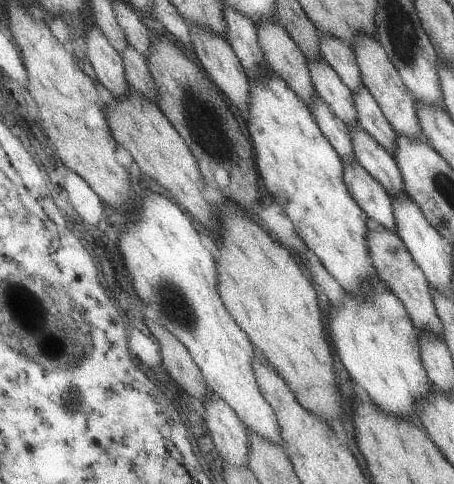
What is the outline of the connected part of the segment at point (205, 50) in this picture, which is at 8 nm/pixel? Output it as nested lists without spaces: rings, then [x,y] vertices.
[[[187,23],[189,24],[191,38],[191,55],[202,64],[204,72],[226,96],[226,99],[230,100],[232,107],[237,106],[245,116],[245,110],[249,103],[249,78],[238,57],[234,54],[231,44],[223,36],[212,32],[210,29],[203,29],[194,23]]]

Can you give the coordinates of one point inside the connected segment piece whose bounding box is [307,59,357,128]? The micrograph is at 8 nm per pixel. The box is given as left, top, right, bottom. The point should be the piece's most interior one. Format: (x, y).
(328, 86)

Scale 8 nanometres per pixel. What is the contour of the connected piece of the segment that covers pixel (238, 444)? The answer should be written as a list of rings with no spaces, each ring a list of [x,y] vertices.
[[[208,395],[204,405],[204,428],[212,437],[224,463],[247,467],[248,429],[220,397]]]

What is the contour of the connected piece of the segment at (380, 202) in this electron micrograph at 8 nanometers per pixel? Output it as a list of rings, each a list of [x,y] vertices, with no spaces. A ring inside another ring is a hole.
[[[356,160],[343,162],[343,181],[372,224],[395,232],[392,199],[386,189],[374,180],[363,166]]]

